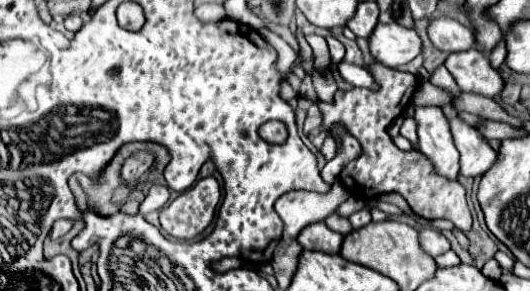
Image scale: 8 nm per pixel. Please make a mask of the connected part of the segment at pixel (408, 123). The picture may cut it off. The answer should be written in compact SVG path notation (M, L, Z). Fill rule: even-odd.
M412 117L404 119L404 123L402 123L402 127L400 127L400 135L404 135L406 139L410 139L412 145L416 147L416 121L414 121Z

